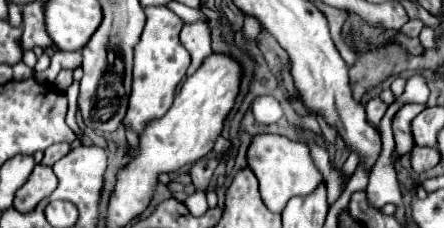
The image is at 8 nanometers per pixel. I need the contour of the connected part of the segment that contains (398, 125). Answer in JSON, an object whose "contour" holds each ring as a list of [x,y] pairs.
{"contour":[[[407,104],[395,114],[395,118],[393,118],[393,136],[395,136],[395,150],[397,150],[399,156],[411,154],[411,150],[415,146],[413,132],[411,132],[411,122],[425,108],[427,108],[425,104]]]}

